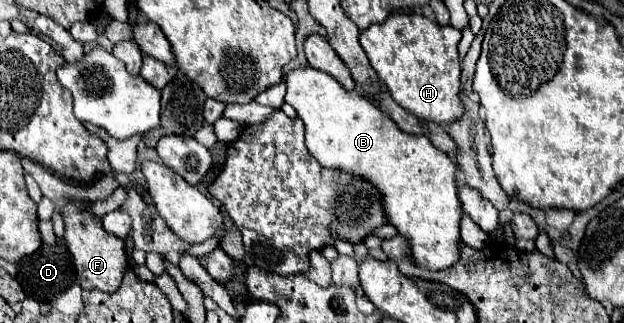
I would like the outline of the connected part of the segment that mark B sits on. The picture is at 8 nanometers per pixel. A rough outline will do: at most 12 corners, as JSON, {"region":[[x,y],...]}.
{"region":[[297,68],[325,168],[369,182],[415,266],[461,258],[457,164],[363,94]]}

